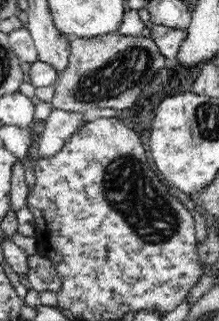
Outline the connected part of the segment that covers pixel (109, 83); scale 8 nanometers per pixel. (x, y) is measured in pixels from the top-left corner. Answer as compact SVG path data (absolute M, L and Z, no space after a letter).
M115 32L106 35L72 37L66 67L59 73L52 98L54 108L84 113L95 107L121 110L132 107L140 91L152 77L166 66L168 59L162 55L152 38L124 37Z

